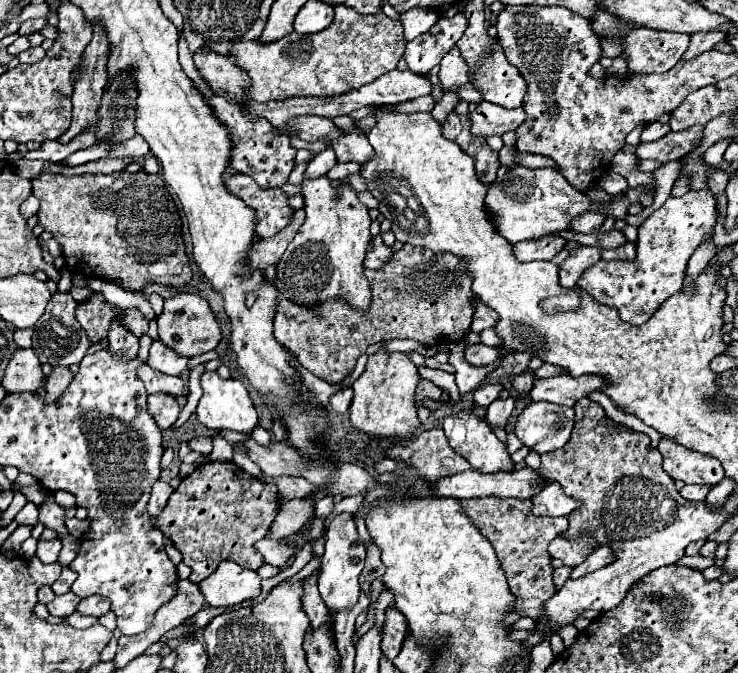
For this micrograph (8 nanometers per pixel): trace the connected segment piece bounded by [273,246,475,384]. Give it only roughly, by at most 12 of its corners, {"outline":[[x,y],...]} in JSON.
{"outline":[[403,246],[365,270],[371,308],[279,300],[275,338],[341,382],[369,344],[459,342],[461,258]]}

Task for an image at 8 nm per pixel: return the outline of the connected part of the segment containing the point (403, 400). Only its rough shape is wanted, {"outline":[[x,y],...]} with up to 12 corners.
{"outline":[[379,350],[355,380],[349,418],[373,436],[409,436],[417,366]]}

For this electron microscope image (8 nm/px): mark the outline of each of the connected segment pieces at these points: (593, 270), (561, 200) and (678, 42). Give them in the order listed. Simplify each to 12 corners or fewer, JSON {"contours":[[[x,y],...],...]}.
{"contours":[[[709,188],[639,226],[635,260],[599,260],[543,300],[577,310],[581,292],[643,324],[681,290],[715,224]],[[511,168],[485,206],[511,244],[585,210],[625,218],[643,188],[597,206],[555,168]],[[635,28],[621,56],[631,72],[665,72],[681,60],[689,34]]]}

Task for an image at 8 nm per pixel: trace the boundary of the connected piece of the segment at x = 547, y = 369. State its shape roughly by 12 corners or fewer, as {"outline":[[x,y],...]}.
{"outline":[[543,364],[535,370],[537,378],[559,376],[564,370],[561,366]]}

